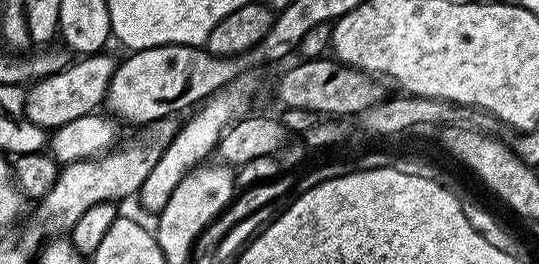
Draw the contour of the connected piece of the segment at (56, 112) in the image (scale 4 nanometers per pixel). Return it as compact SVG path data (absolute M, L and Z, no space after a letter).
M90 54L77 58L56 75L35 80L27 88L23 118L35 126L55 129L67 122L93 114L99 108L96 106L104 103L108 86L116 72L117 60L106 54Z

